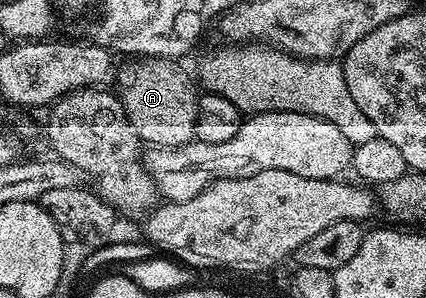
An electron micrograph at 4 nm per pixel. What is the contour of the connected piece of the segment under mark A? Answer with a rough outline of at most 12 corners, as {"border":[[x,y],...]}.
{"border":[[139,57],[117,78],[139,139],[195,140],[200,96],[169,57]]}

